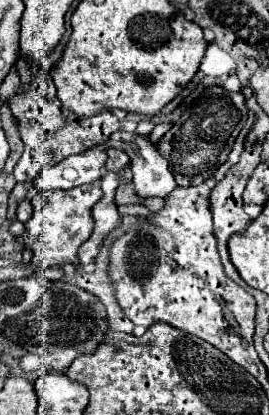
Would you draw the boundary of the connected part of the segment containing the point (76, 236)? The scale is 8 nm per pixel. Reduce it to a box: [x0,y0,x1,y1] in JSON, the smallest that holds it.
[22,184,102,268]

